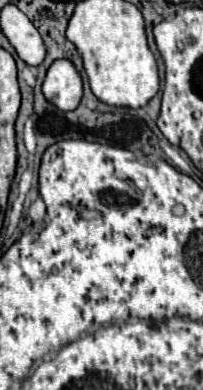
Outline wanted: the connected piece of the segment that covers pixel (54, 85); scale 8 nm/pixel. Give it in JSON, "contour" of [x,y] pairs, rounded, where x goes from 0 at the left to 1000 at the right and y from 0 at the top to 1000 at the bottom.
{"contour":[[[286,151],[246,167],[217,213],[207,238],[227,259],[266,264],[296,285],[365,285],[404,249],[404,203],[335,151]]]}

